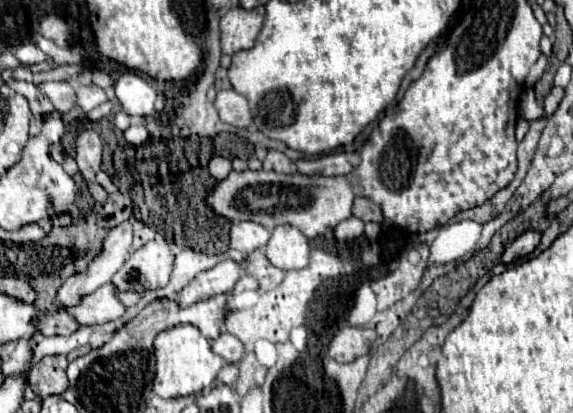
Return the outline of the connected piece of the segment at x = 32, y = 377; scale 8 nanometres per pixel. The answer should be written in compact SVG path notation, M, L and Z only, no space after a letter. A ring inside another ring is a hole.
M45 357L37 365L31 367L29 373L29 387L37 397L61 395L67 389L69 381L63 369L57 367L57 357Z

